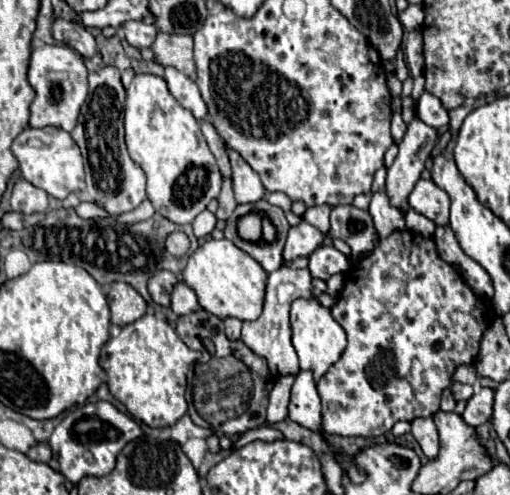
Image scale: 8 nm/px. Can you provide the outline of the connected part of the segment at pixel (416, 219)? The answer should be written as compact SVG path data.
M409 209L405 213L406 228L423 235L424 237L431 237L435 233L436 225L431 223L431 220L425 216L417 213L413 209Z

